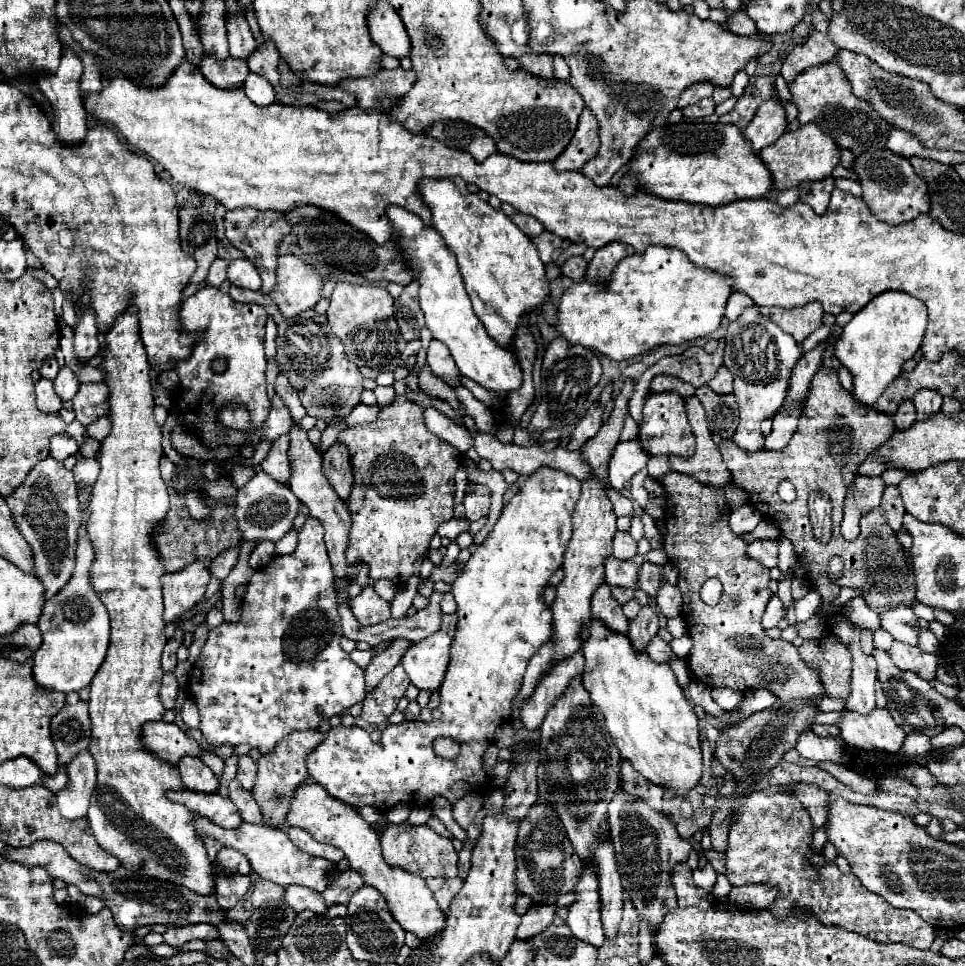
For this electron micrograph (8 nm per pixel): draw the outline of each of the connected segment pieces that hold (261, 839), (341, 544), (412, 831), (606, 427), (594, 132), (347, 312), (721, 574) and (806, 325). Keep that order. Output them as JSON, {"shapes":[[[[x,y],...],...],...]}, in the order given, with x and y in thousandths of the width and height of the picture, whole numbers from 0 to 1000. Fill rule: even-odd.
{"shapes":[[[[199,842],[199,856],[209,871],[213,866],[220,866],[220,869],[228,871],[232,877],[238,877],[238,879],[245,879],[245,881],[253,883],[253,887],[257,887],[257,891],[261,895],[261,902],[265,902],[269,910],[282,912],[286,916],[307,914],[307,916],[321,918],[325,922],[336,922],[342,916],[342,912],[338,912],[338,904],[348,900],[348,895],[344,891],[334,889],[334,887],[323,887],[323,885],[311,881],[296,866],[296,860],[292,860],[292,858],[282,858],[282,856],[276,856],[276,854],[269,854],[269,852],[267,854],[251,852],[245,858],[230,858],[224,852],[220,852],[213,846],[207,846],[203,842]]],[[[303,438],[303,444],[301,444],[301,473],[303,473],[303,496],[301,496],[301,506],[307,510],[307,514],[321,527],[321,533],[332,537],[336,548],[338,548],[338,554],[336,554],[336,560],[338,560],[338,566],[340,566],[340,575],[342,575],[342,581],[344,581],[344,587],[346,587],[346,597],[348,597],[348,610],[350,610],[350,620],[352,622],[361,622],[361,606],[363,606],[363,599],[361,599],[361,593],[359,593],[359,577],[356,577],[356,568],[361,564],[361,548],[365,543],[365,537],[363,537],[363,531],[361,531],[361,525],[359,521],[346,510],[346,506],[340,502],[338,494],[334,492],[332,483],[334,483],[334,471],[327,467],[327,463],[323,463],[323,459],[319,457],[317,452],[317,446],[309,440],[309,438]]],[[[404,854],[396,866],[396,885],[402,891],[402,895],[410,895],[423,904],[429,904],[433,908],[473,908],[475,898],[475,881],[470,879],[468,871],[454,864],[441,854],[425,856],[425,854]]],[[[657,392],[647,394],[642,407],[636,411],[636,421],[632,432],[624,438],[622,446],[618,448],[618,452],[609,454],[603,463],[601,463],[601,471],[605,473],[605,477],[609,477],[609,481],[613,483],[613,496],[603,498],[603,512],[601,519],[593,531],[593,558],[589,562],[589,568],[584,572],[584,591],[587,597],[582,599],[582,604],[578,606],[578,614],[576,614],[576,622],[572,624],[572,635],[574,635],[574,659],[570,666],[566,666],[564,670],[558,672],[558,676],[551,680],[551,684],[547,686],[545,699],[543,699],[543,709],[539,715],[539,722],[549,722],[549,717],[555,711],[555,705],[560,703],[560,699],[568,693],[568,688],[572,684],[584,682],[595,678],[597,674],[603,672],[603,659],[601,659],[601,651],[613,641],[611,637],[611,618],[616,614],[616,610],[626,601],[626,577],[630,577],[634,572],[634,556],[638,552],[638,531],[634,527],[634,519],[630,514],[632,510],[632,498],[630,498],[630,479],[634,473],[636,463],[642,459],[642,446],[647,442],[647,434],[651,430],[651,415],[657,407]]],[[[605,113],[601,117],[599,134],[597,134],[589,154],[584,154],[584,158],[580,158],[580,163],[576,163],[576,167],[572,167],[572,171],[576,177],[601,177],[601,173],[618,160],[620,152],[622,152],[620,125],[611,117],[611,113]]],[[[350,291],[338,328],[346,349],[356,355],[359,370],[375,382],[377,390],[390,392],[394,384],[408,384],[415,380],[415,367],[421,359],[421,353],[412,343],[408,330],[408,310],[400,299]]],[[[692,488],[684,498],[692,508],[692,523],[690,523],[690,554],[688,554],[688,568],[694,581],[703,587],[705,599],[703,610],[707,612],[707,639],[713,645],[713,657],[717,659],[717,672],[713,676],[713,688],[717,701],[734,711],[754,711],[759,715],[777,715],[777,713],[796,713],[804,719],[806,726],[823,726],[823,724],[841,724],[852,722],[854,713],[850,709],[850,701],[844,693],[839,693],[827,678],[827,672],[810,661],[798,661],[790,649],[790,635],[794,624],[800,616],[796,608],[796,589],[790,587],[785,581],[773,575],[773,562],[763,556],[754,546],[756,525],[750,519],[750,508],[746,504],[725,502],[719,494],[711,490]],[[717,568],[721,568],[723,577],[719,577]],[[732,599],[746,599],[750,606],[746,626],[732,626],[725,620],[725,608]]],[[[839,312],[829,320],[808,320],[808,318],[788,318],[788,324],[798,328],[810,343],[821,347],[827,355],[833,353],[844,341],[852,336],[854,320],[850,314]]]]}

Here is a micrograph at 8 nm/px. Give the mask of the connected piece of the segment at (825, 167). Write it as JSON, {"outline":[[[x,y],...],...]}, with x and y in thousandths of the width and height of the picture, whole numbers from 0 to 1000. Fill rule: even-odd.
{"outline":[[[835,127],[829,129],[825,136],[815,136],[804,148],[792,152],[785,160],[800,181],[798,202],[808,200],[812,196],[827,194],[829,187],[846,187],[858,183],[862,175],[870,169],[870,152],[862,146],[858,138],[850,136],[846,127]]]}

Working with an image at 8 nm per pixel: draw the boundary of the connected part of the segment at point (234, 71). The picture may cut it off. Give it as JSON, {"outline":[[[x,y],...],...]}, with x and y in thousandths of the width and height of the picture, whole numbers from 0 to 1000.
{"outline":[[[211,55],[207,73],[224,90],[251,90],[257,78],[257,67],[253,61],[245,61],[240,57],[232,63],[224,63],[224,59],[216,59],[216,55]]]}

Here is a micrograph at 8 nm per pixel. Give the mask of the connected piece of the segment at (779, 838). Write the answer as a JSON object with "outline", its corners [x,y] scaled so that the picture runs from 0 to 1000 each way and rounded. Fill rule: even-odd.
{"outline":[[[796,815],[785,821],[767,823],[761,827],[761,840],[759,840],[759,852],[754,862],[754,877],[752,877],[752,908],[759,918],[768,918],[781,914],[796,914],[804,916],[808,920],[808,929],[800,935],[800,943],[804,949],[817,947],[821,943],[821,937],[829,937],[839,941],[850,949],[856,958],[870,958],[879,964],[887,964],[891,968],[897,968],[906,974],[914,976],[937,976],[949,982],[964,982],[964,976],[970,970],[970,962],[966,958],[960,958],[945,941],[926,941],[916,933],[916,929],[895,920],[891,910],[883,904],[870,904],[866,893],[856,891],[852,883],[846,883],[841,879],[841,850],[837,840],[831,835],[829,829],[819,827],[815,821],[808,821],[808,815]]]}

